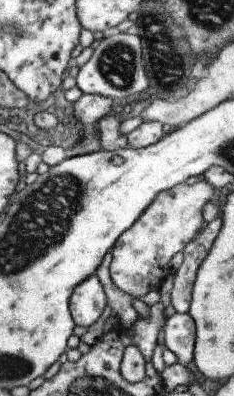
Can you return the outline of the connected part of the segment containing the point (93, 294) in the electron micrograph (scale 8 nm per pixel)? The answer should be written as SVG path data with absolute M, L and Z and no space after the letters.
M91 275L75 286L68 299L69 313L74 325L89 327L107 305L105 293L97 276Z

